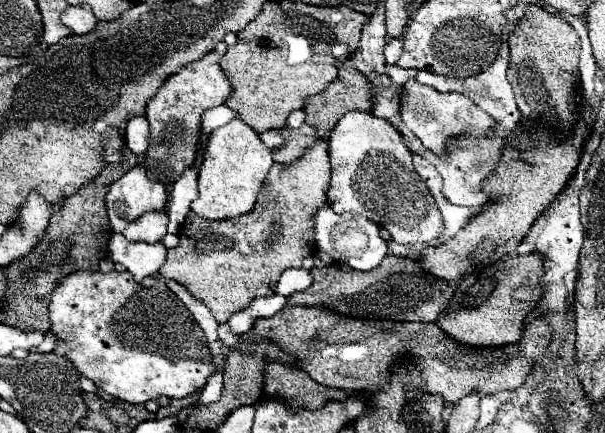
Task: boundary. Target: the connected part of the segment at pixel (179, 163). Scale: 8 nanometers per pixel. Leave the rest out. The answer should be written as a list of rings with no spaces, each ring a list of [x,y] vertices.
[[[219,42],[213,52],[195,60],[181,68],[177,74],[169,76],[157,94],[147,102],[147,120],[151,126],[151,142],[149,150],[145,152],[143,166],[147,170],[147,178],[161,184],[173,184],[181,172],[193,164],[195,160],[195,146],[199,140],[199,120],[207,108],[219,106],[231,94],[231,86],[223,76],[219,66],[219,58],[225,52],[225,44]]]

